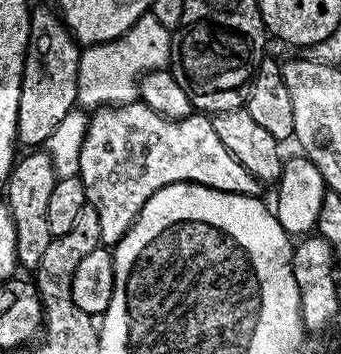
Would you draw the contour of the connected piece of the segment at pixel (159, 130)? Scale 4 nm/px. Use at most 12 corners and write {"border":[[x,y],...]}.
{"border":[[201,112],[89,115],[78,177],[113,248],[173,182],[259,197]]}

